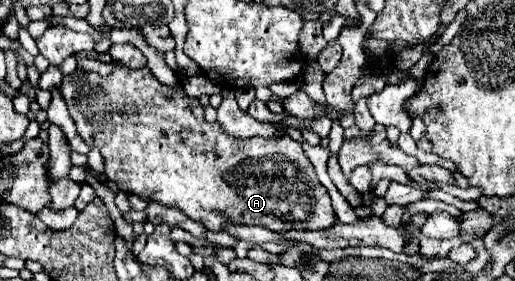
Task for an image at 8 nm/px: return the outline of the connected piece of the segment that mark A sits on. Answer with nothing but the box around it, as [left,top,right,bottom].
[58,66,334,234]

